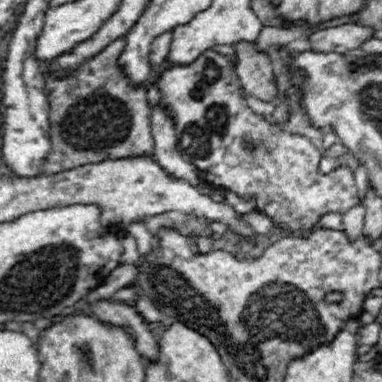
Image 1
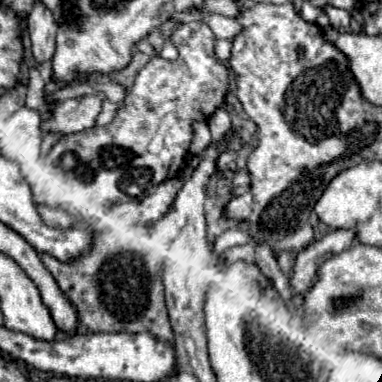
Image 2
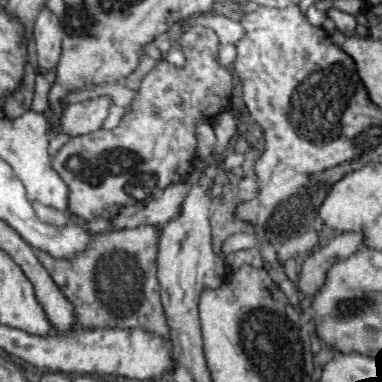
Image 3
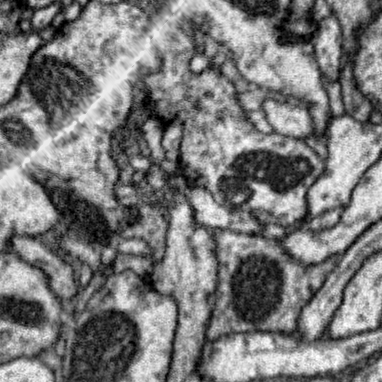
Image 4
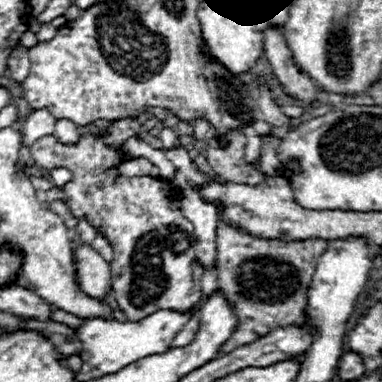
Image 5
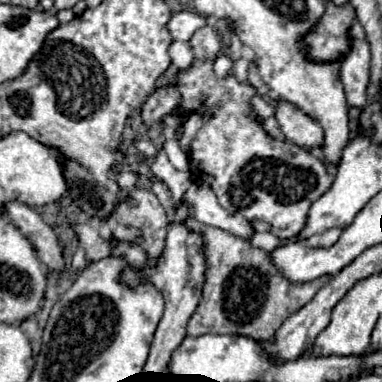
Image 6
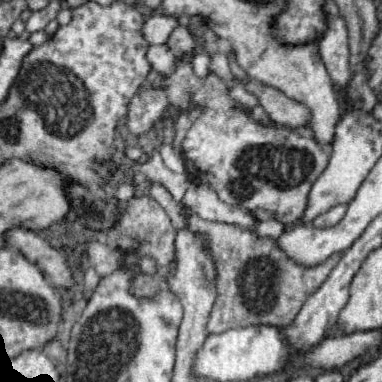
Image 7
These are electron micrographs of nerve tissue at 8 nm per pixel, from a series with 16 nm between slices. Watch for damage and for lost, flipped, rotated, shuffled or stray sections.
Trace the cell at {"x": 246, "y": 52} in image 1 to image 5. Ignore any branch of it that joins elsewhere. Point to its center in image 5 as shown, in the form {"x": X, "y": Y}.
{"x": 94, "y": 271}

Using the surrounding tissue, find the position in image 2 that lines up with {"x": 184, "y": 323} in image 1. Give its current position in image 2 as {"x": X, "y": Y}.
{"x": 316, "y": 202}

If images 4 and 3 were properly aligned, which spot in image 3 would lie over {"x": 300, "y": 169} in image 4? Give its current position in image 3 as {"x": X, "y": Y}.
{"x": 76, "y": 165}

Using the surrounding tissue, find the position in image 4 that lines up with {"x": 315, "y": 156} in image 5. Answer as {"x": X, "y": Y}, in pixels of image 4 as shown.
{"x": 125, "y": 309}

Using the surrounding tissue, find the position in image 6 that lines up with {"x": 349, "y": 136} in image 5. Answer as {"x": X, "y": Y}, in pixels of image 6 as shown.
{"x": 81, "y": 318}

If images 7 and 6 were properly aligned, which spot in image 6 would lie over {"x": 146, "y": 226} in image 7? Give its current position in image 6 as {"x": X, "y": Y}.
{"x": 141, "y": 219}

